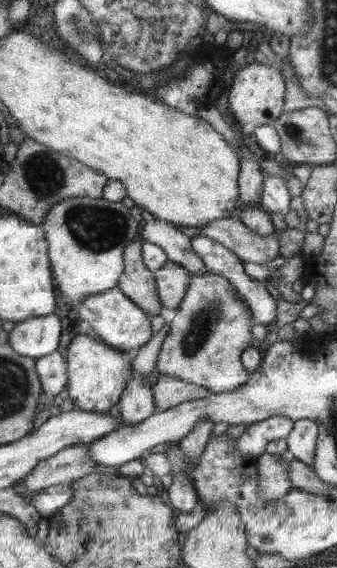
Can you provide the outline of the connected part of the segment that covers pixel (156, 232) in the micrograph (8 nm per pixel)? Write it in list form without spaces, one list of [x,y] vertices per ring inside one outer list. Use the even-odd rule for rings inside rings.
[[[154,218],[144,221],[140,233],[146,242],[155,243],[167,252],[167,258],[181,265],[189,275],[196,277],[207,271],[205,261],[194,251],[191,238],[168,221]]]

